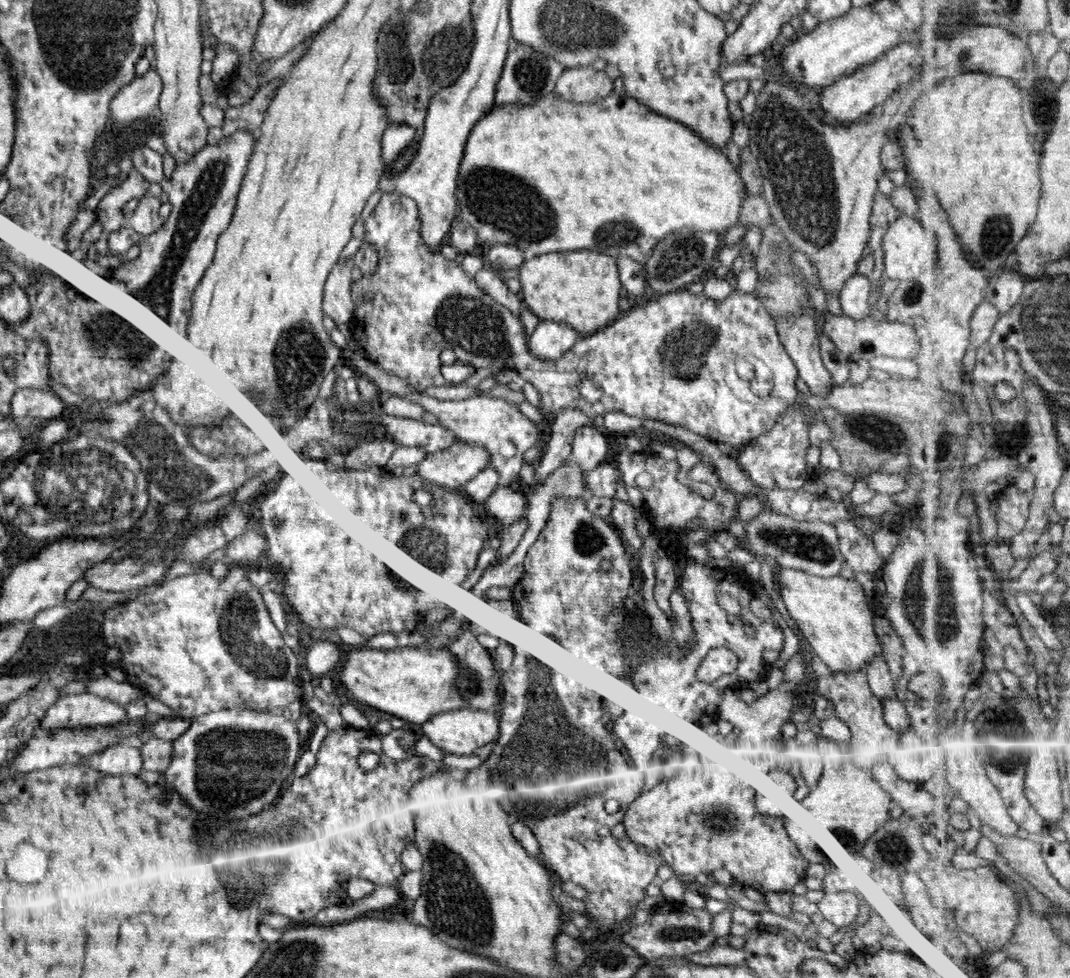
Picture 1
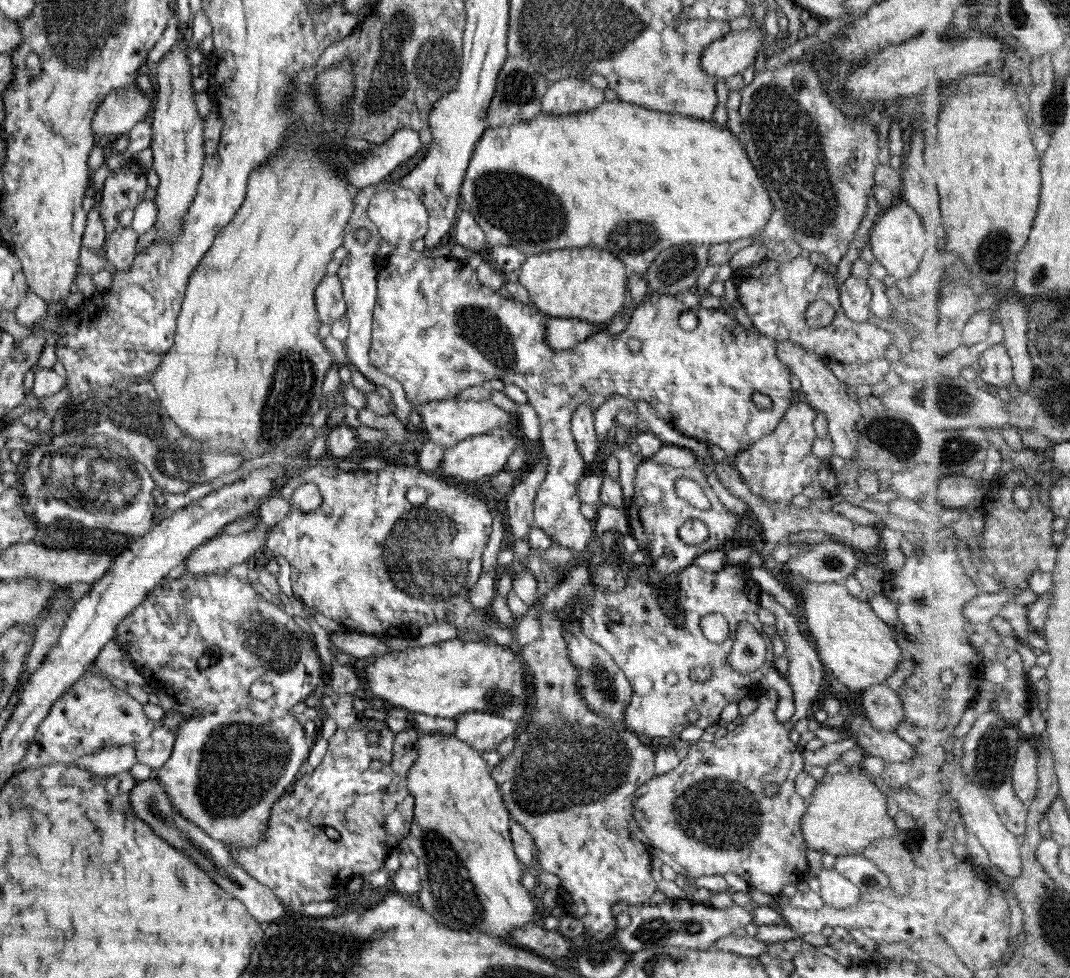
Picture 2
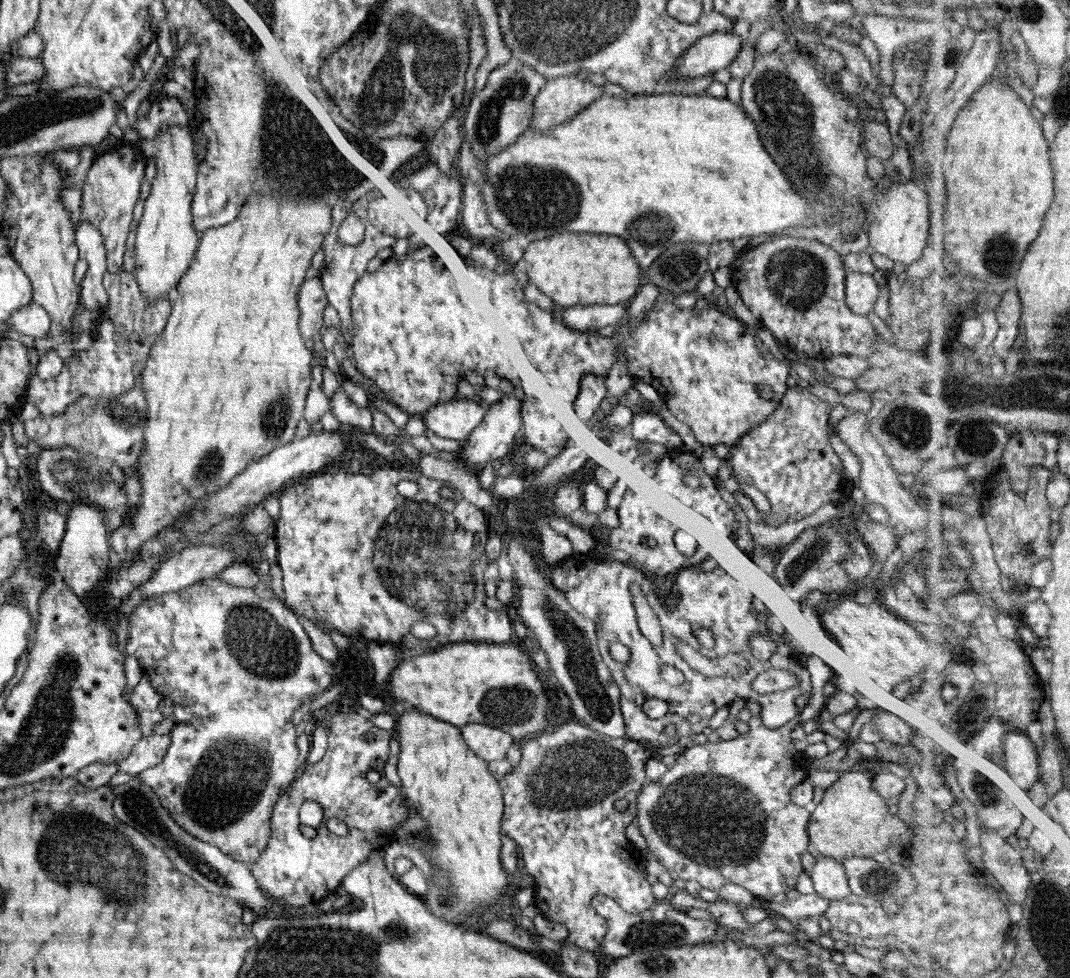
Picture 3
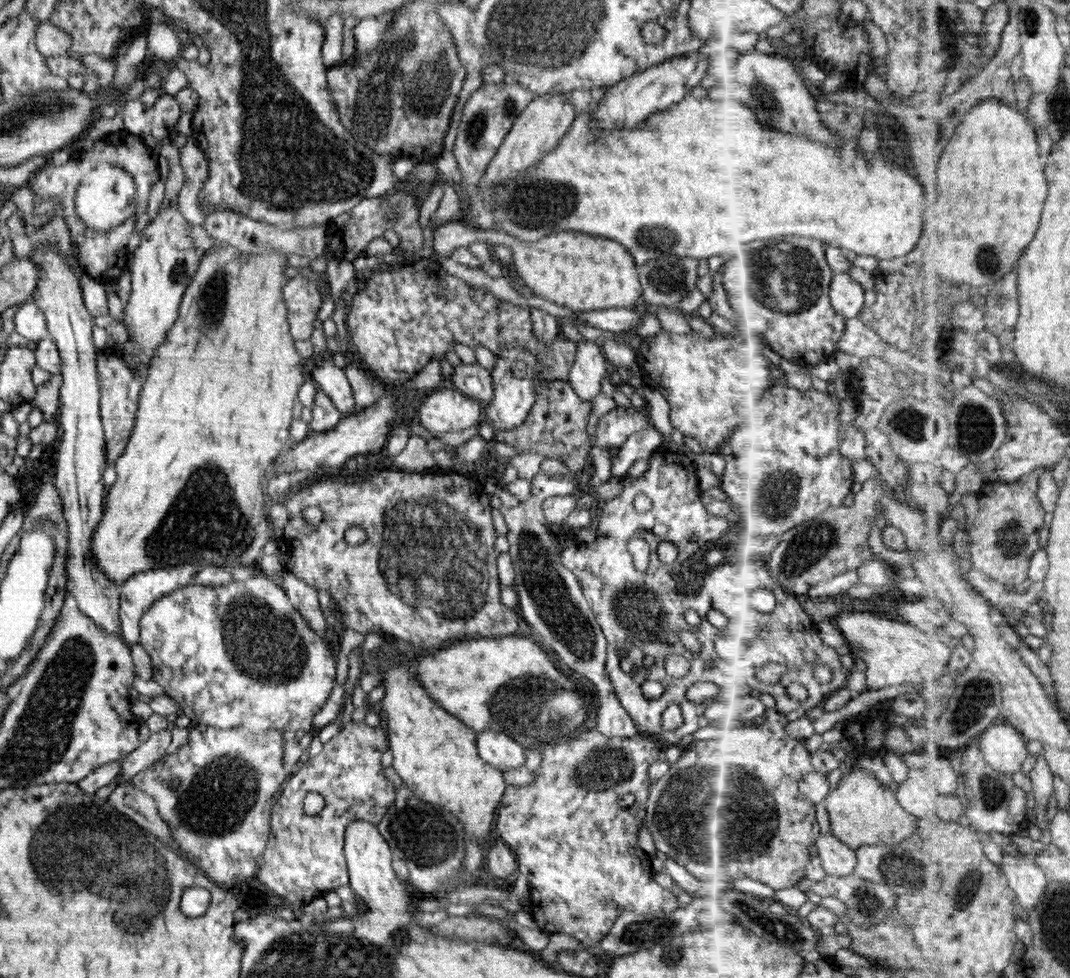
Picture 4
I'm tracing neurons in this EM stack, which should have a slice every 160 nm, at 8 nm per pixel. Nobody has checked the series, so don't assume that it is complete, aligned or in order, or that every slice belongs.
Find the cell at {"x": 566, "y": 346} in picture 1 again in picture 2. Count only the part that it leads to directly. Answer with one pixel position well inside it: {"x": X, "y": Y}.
{"x": 562, "y": 334}

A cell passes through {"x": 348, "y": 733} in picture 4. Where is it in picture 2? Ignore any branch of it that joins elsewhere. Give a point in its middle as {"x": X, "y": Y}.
{"x": 374, "y": 811}

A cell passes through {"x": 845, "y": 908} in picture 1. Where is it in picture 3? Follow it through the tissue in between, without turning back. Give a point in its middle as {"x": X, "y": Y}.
{"x": 828, "y": 875}

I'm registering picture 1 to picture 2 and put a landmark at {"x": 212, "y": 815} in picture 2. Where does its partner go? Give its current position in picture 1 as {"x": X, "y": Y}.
{"x": 202, "y": 822}

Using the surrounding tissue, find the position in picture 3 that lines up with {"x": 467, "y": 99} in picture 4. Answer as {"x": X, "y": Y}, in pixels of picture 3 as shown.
{"x": 472, "y": 91}

